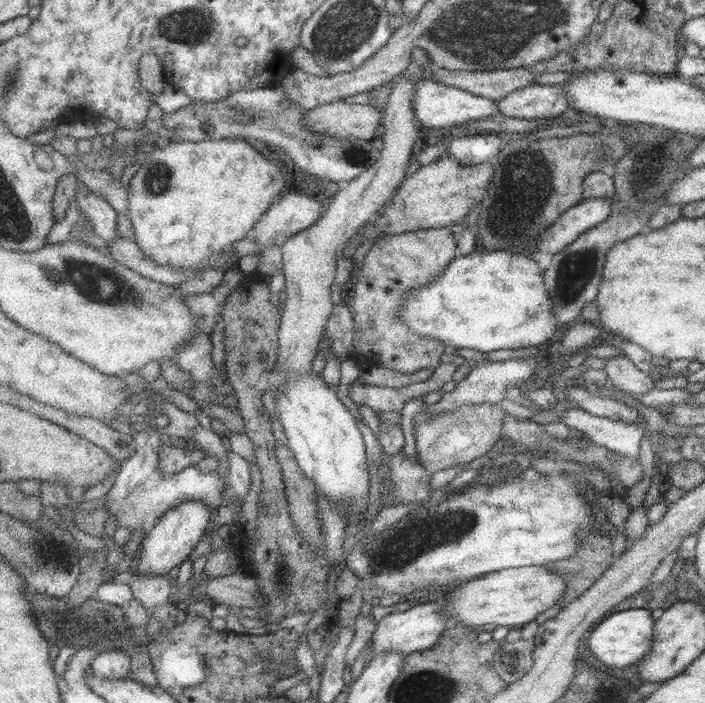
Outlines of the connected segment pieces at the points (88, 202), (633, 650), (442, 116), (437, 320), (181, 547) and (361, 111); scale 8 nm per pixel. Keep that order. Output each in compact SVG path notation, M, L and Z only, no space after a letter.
M84 182L76 197L79 201L78 209L81 216L87 216L94 223L99 237L107 243L124 238L118 229L119 211L108 199L92 192Z
M654 606L652 612L650 608L633 608L613 613L604 618L592 630L588 638L588 648L600 662L606 666L630 666L642 660L652 648L654 638L654 625L658 606Z
M430 78L420 80L417 84L416 94L414 101L415 113L425 128L443 129L458 126L458 124L466 124L466 122L480 120L501 112L497 103L498 100L490 100L472 94L469 90L457 86L448 86Z
M506 249L502 251L488 250L485 253L473 252L470 255L460 255L458 259L454 260L454 263L450 265L446 274L437 282L432 282L426 287L422 287L420 291L414 291L406 303L403 304L403 319L411 324L411 327L422 336L434 337L443 340L451 349L453 348L473 348L482 352L494 352L494 350L504 350L504 348L512 348L518 350L518 348L526 348L529 346L549 345L554 339L562 333L563 329L559 326L559 322L553 313L553 303L550 302L550 295L546 290L545 270L540 268L538 262L533 260L532 256L526 252L516 254Z
M193 500L168 511L153 530L145 538L144 549L139 564L134 568L143 575L175 574L190 558L190 554L198 548L202 540L206 540L208 528L213 521L210 504L203 500Z
M336 101L324 106L315 108L305 114L303 124L319 134L327 134L334 138L348 140L368 140L380 138L385 130L383 127L383 118L385 117L384 107L376 104L364 105L361 103L349 104L348 102Z

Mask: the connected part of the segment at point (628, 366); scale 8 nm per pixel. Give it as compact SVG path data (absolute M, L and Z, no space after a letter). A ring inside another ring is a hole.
M617 355L610 360L606 360L604 372L608 376L608 381L616 389L623 392L633 392L634 394L645 393L655 386L657 376L638 370L628 358L628 356Z

